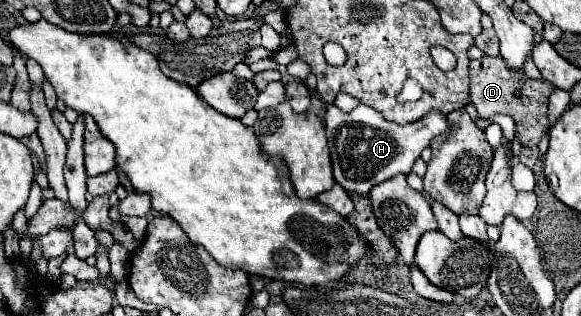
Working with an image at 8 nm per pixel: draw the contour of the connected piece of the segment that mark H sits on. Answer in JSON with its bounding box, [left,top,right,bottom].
[325,105,445,195]

